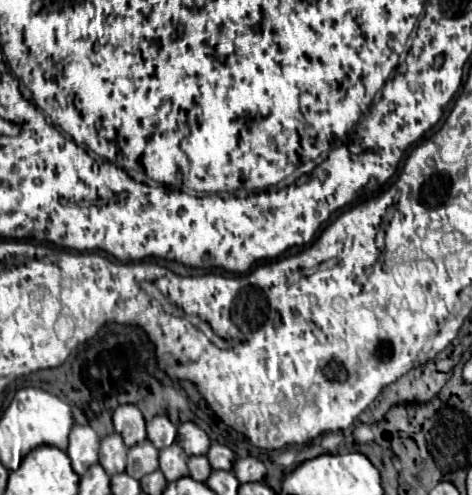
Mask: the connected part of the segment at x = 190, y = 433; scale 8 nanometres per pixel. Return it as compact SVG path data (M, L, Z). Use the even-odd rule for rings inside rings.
M184 422L178 426L178 440L176 442L182 446L182 450L188 456L206 454L210 448L210 438L194 422Z

